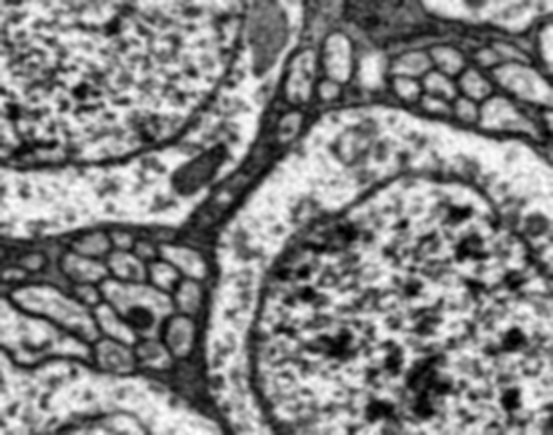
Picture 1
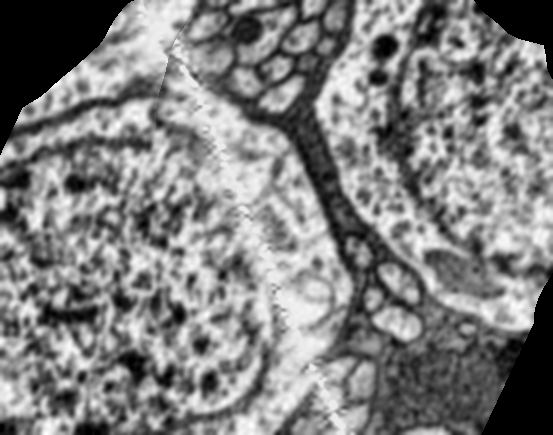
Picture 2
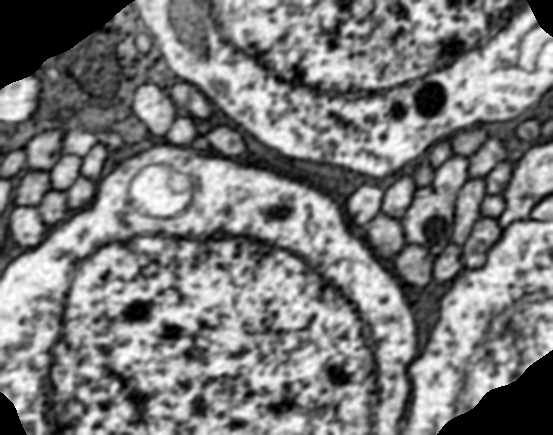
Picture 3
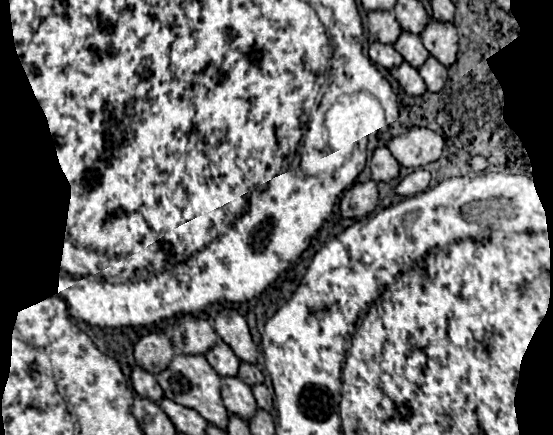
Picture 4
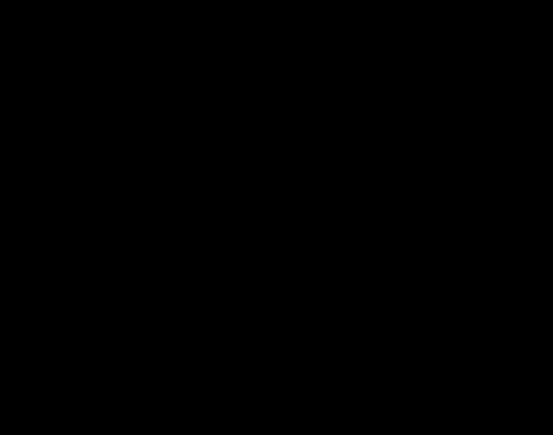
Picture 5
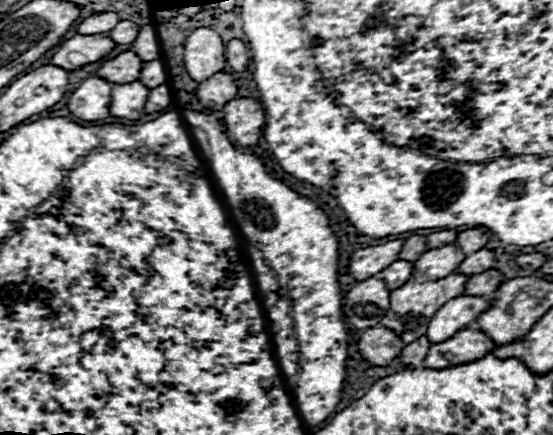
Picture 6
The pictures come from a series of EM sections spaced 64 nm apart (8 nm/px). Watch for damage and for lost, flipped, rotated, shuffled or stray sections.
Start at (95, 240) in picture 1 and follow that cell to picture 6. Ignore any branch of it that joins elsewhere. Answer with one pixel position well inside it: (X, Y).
(471, 241)

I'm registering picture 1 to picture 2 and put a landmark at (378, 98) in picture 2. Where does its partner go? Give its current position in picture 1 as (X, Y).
(143, 169)

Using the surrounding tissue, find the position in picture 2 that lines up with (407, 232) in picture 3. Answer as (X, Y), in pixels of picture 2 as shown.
(248, 57)

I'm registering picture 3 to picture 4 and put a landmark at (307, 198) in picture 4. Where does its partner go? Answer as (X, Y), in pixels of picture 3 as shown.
(218, 183)

